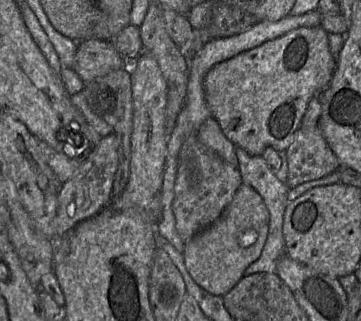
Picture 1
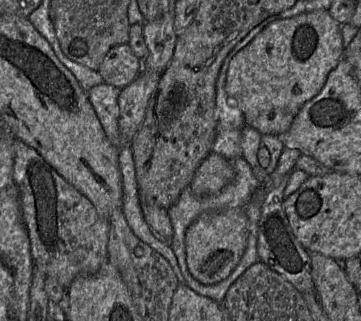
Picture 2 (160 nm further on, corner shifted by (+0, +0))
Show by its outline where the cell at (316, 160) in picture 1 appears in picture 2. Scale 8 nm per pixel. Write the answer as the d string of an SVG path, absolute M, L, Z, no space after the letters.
M285 176L279 186L270 190L264 200L259 222L258 256L260 261L288 280L301 294L313 292L315 284L312 278L310 253L294 235L283 208L286 189L290 176Z

